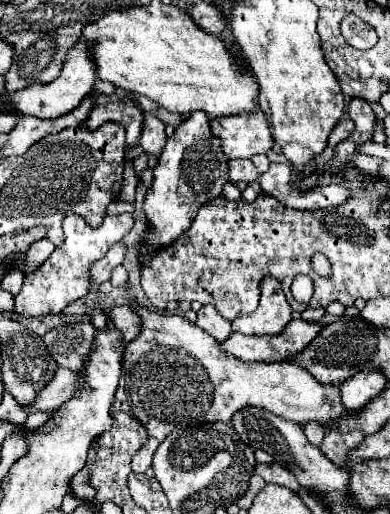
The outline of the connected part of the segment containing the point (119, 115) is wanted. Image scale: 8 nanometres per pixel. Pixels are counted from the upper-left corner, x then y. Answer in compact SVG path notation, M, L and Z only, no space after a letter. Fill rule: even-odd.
M127 99L127 101L113 101L93 107L87 119L87 127L93 131L107 121L121 123L127 129L127 151L129 151L133 145L139 143L139 135L143 131L143 119L145 119L145 111L141 109L141 105L137 101Z

